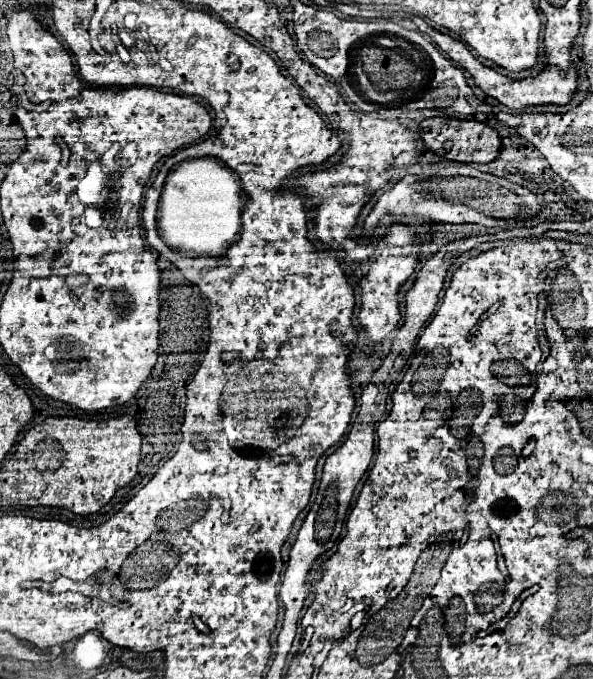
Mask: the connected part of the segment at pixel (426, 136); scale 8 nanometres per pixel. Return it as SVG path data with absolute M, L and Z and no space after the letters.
M433 117L425 119L421 123L421 135L425 145L435 151L437 155L449 159L449 161L461 161L461 163L491 163L497 159L501 151L501 137L495 129L491 129L485 123L479 121L461 121L461 119L445 119L445 117Z

